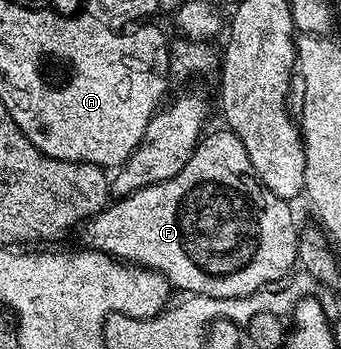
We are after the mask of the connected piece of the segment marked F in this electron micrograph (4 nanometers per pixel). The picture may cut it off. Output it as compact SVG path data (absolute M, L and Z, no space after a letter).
M211 132L202 135L187 166L175 178L114 199L102 212L85 221L84 247L162 272L174 289L182 288L182 293L194 296L243 298L281 282L276 280L283 279L298 263L299 224L293 221L290 201L280 200L257 179L252 160L234 132Z

